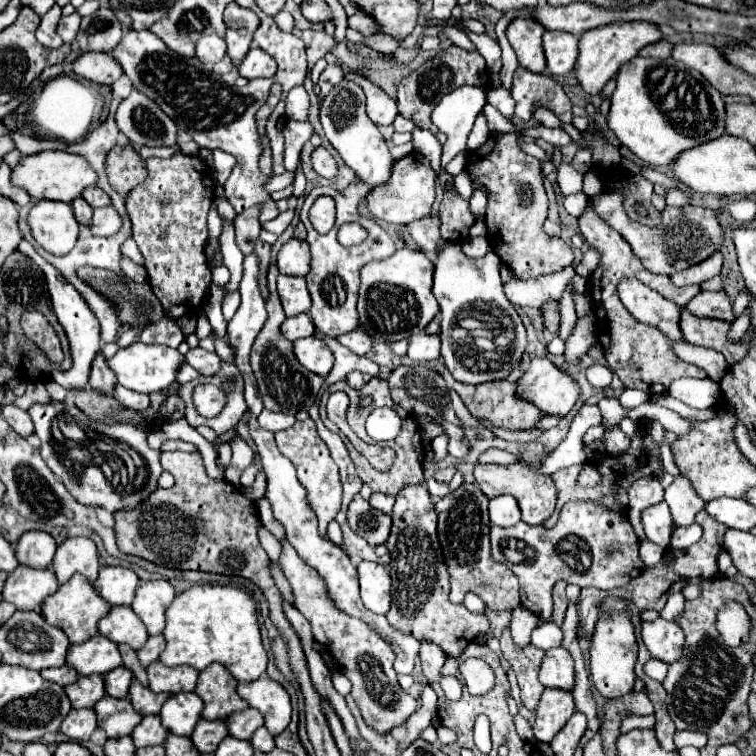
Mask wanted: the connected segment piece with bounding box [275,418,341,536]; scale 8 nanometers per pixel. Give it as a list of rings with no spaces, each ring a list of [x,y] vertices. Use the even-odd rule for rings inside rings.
[[[307,418],[305,422],[295,422],[287,430],[275,432],[275,440],[277,440],[277,446],[283,452],[283,456],[287,456],[293,462],[293,466],[297,468],[299,482],[305,486],[311,508],[317,514],[319,532],[321,532],[321,536],[325,536],[325,530],[327,530],[325,526],[329,524],[329,520],[335,518],[335,514],[341,508],[341,482],[339,482],[337,464],[331,460],[325,442],[317,436],[315,422],[311,418]]]

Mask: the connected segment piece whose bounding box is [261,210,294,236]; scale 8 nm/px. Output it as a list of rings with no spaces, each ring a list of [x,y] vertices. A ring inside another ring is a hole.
[[[293,210],[281,212],[277,218],[268,222],[263,222],[263,224],[261,224],[261,228],[263,228],[263,230],[269,230],[269,232],[273,232],[273,234],[277,234],[277,236],[279,236],[279,234],[289,226],[289,222],[291,222],[291,218],[293,217]]]

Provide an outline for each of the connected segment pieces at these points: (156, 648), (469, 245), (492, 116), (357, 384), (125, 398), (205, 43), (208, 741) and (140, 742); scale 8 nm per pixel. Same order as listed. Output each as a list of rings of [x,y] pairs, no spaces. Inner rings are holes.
[[[159,634],[159,636],[149,636],[147,644],[137,652],[139,654],[139,660],[143,666],[149,666],[151,662],[159,660],[161,652],[165,650],[165,636]]]
[[[469,238],[463,246],[461,246],[463,254],[469,256],[469,258],[481,258],[487,254],[489,250],[489,242],[487,238]]]
[[[485,104],[483,114],[485,114],[485,118],[487,118],[487,124],[489,124],[491,134],[501,132],[501,134],[515,134],[517,138],[521,138],[521,132],[517,130],[517,126],[515,126],[509,118],[505,118],[497,108],[493,108],[491,104]]]
[[[351,372],[351,374],[345,376],[345,382],[347,382],[351,388],[355,388],[355,390],[363,388],[369,380],[371,380],[371,376],[369,376],[369,374],[363,374],[363,372]]]
[[[115,384],[115,388],[113,388],[113,398],[115,398],[117,402],[121,402],[123,406],[133,408],[133,410],[145,410],[145,408],[149,408],[149,396],[147,396],[147,394],[133,392],[133,390],[129,390],[129,388],[123,388],[121,384]]]
[[[201,36],[197,42],[197,58],[203,64],[215,64],[227,54],[227,42],[221,36]]]
[[[201,718],[191,734],[191,740],[195,744],[195,748],[205,754],[205,752],[215,752],[217,746],[221,744],[221,740],[229,736],[229,730],[227,730],[227,724],[225,720],[205,720]]]
[[[143,716],[143,722],[133,730],[131,738],[133,738],[137,748],[155,746],[155,744],[163,744],[165,742],[167,730],[161,724],[159,716]]]

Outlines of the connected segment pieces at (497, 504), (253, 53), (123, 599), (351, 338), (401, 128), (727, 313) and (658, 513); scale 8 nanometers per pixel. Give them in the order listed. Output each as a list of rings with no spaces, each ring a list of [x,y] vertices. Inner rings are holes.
[[[503,494],[489,500],[489,516],[495,526],[513,526],[521,520],[521,508],[513,496]]]
[[[251,48],[245,56],[245,60],[241,62],[241,68],[239,68],[239,74],[247,80],[255,80],[255,78],[271,78],[275,74],[275,60],[263,52],[261,48]]]
[[[103,566],[93,586],[99,592],[99,596],[113,606],[131,604],[139,588],[139,576],[131,568]]]
[[[353,330],[353,332],[345,334],[345,336],[339,336],[337,340],[343,346],[347,346],[351,352],[361,354],[361,356],[365,356],[373,348],[373,340],[371,340],[369,334],[365,334],[365,330]]]
[[[399,114],[393,122],[393,128],[395,128],[395,132],[413,132],[417,128],[417,124],[411,118],[405,118]]]
[[[719,290],[719,292],[699,292],[685,308],[691,314],[695,314],[695,316],[719,318],[719,320],[727,320],[727,322],[735,320],[733,304],[731,304],[731,300],[729,300],[725,290]]]
[[[659,502],[655,506],[649,506],[641,512],[641,524],[645,530],[645,536],[655,542],[657,546],[665,548],[669,546],[669,538],[673,532],[673,520],[669,506],[665,502]]]

